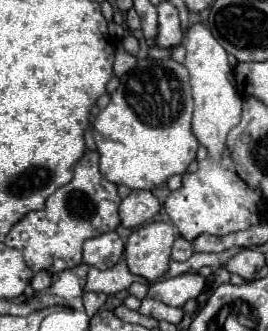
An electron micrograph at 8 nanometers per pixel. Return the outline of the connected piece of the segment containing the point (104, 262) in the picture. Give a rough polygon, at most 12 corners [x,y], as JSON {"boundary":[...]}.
{"boundary":[[118,232],[84,242],[84,262],[112,268],[124,254]]}

